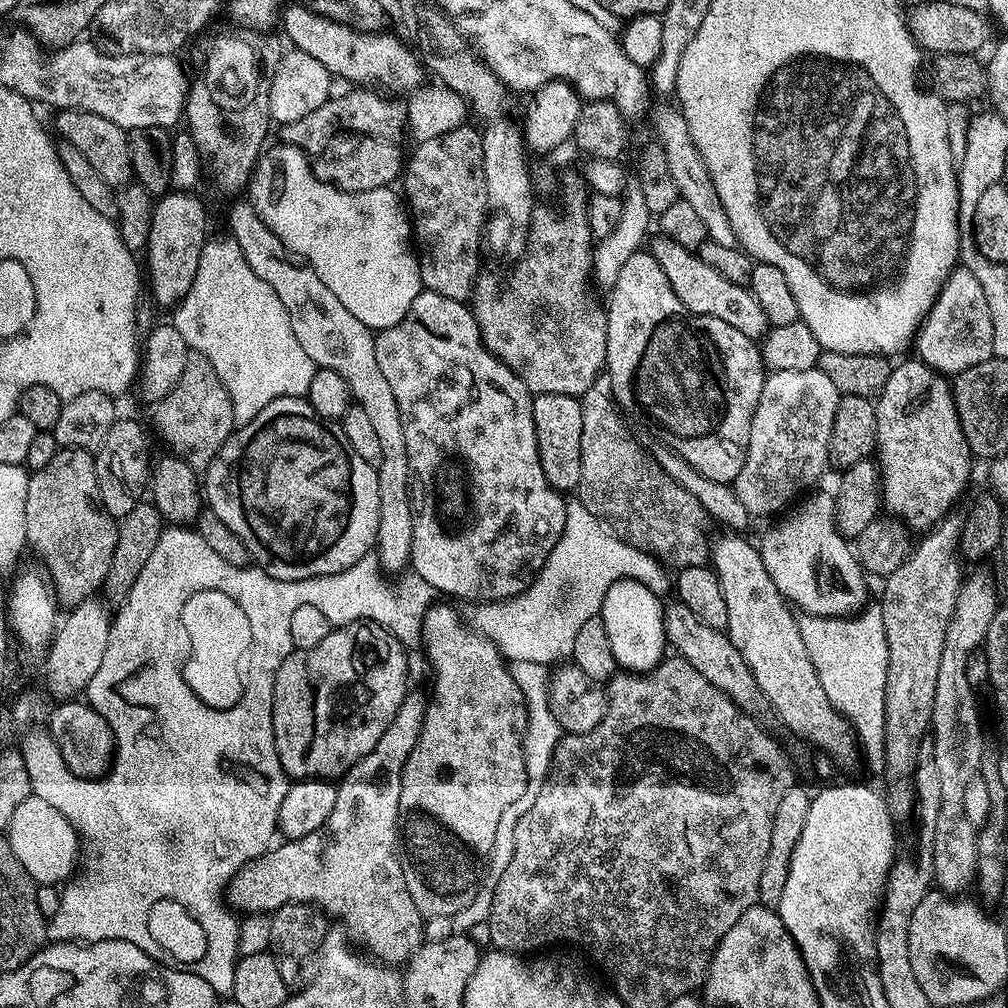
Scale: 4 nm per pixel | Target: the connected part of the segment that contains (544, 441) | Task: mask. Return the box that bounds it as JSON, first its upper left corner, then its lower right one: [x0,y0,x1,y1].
[532,394,582,494]

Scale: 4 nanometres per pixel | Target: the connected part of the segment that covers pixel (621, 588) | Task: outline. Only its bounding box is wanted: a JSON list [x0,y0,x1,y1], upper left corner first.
[599,578,666,672]

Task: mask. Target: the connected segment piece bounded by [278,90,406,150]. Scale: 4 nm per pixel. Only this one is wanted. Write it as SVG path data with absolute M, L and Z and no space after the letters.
M350 90L342 98L334 98L333 103L325 102L316 110L312 110L310 114L306 114L306 117L298 118L297 122L281 125L278 131L284 138L292 142L300 142L308 146L310 150L320 148L322 140L330 132L343 133L343 128L348 132L364 132L360 134L368 138L394 138L400 127L403 125L403 128L405 127L405 109L391 108L375 94L378 95L372 90Z

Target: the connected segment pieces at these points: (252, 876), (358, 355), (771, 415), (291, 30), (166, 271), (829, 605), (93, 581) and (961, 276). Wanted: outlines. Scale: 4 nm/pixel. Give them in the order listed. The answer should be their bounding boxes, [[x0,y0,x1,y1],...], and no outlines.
[[235,800,426,966],[227,208,380,389],[734,366,840,517],[282,4,426,92],[146,190,209,305],[758,512,866,616],[26,448,118,606],[914,266,994,374]]

